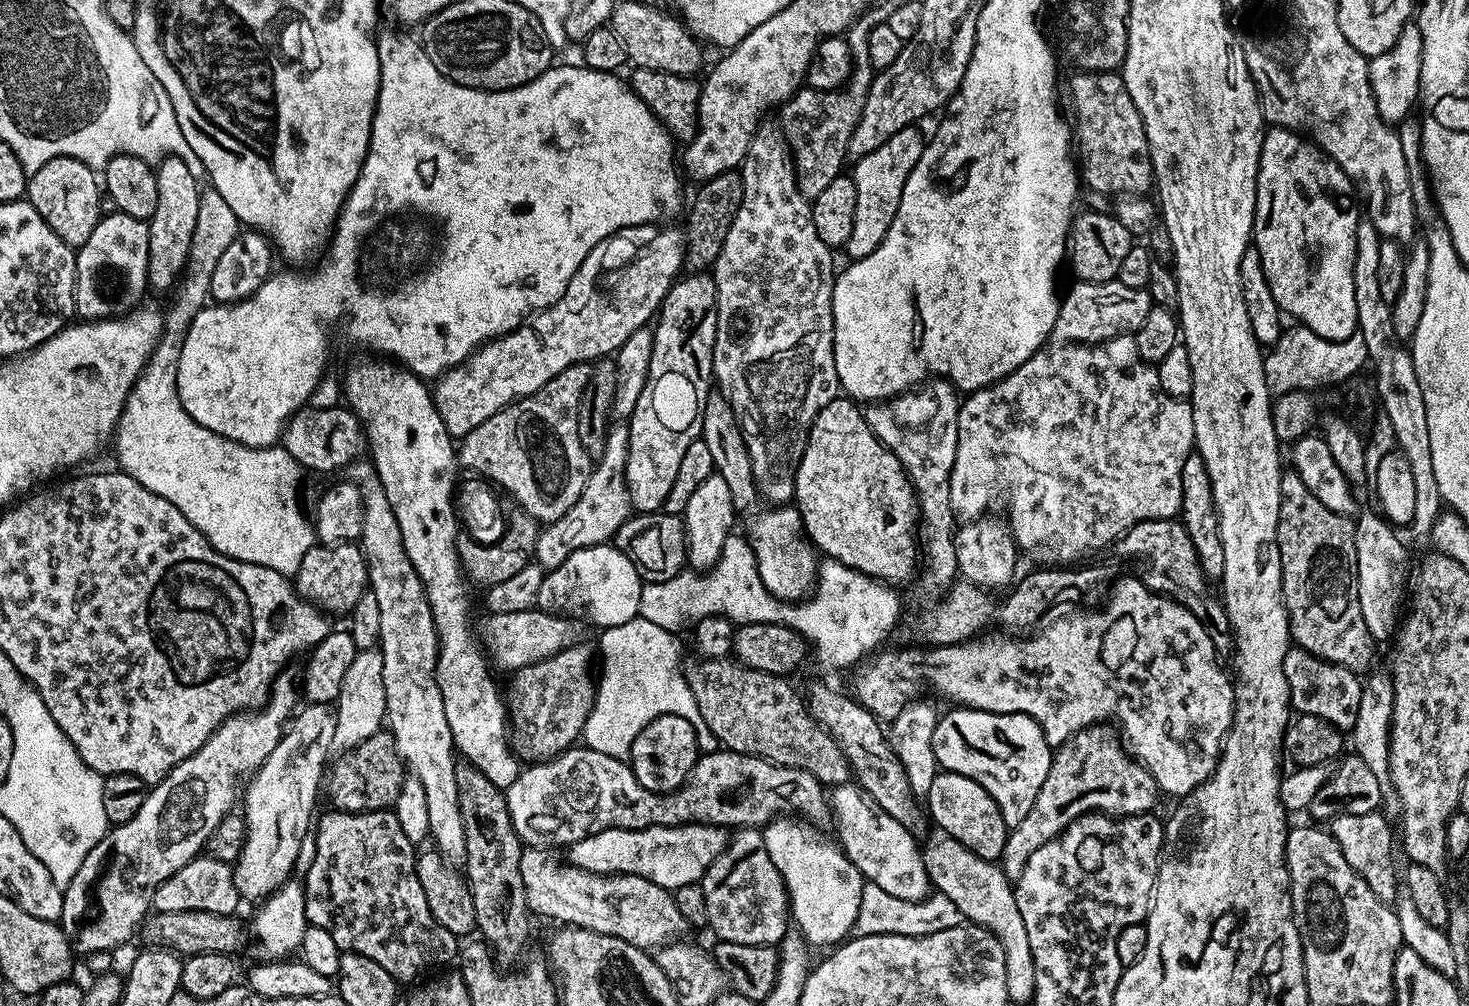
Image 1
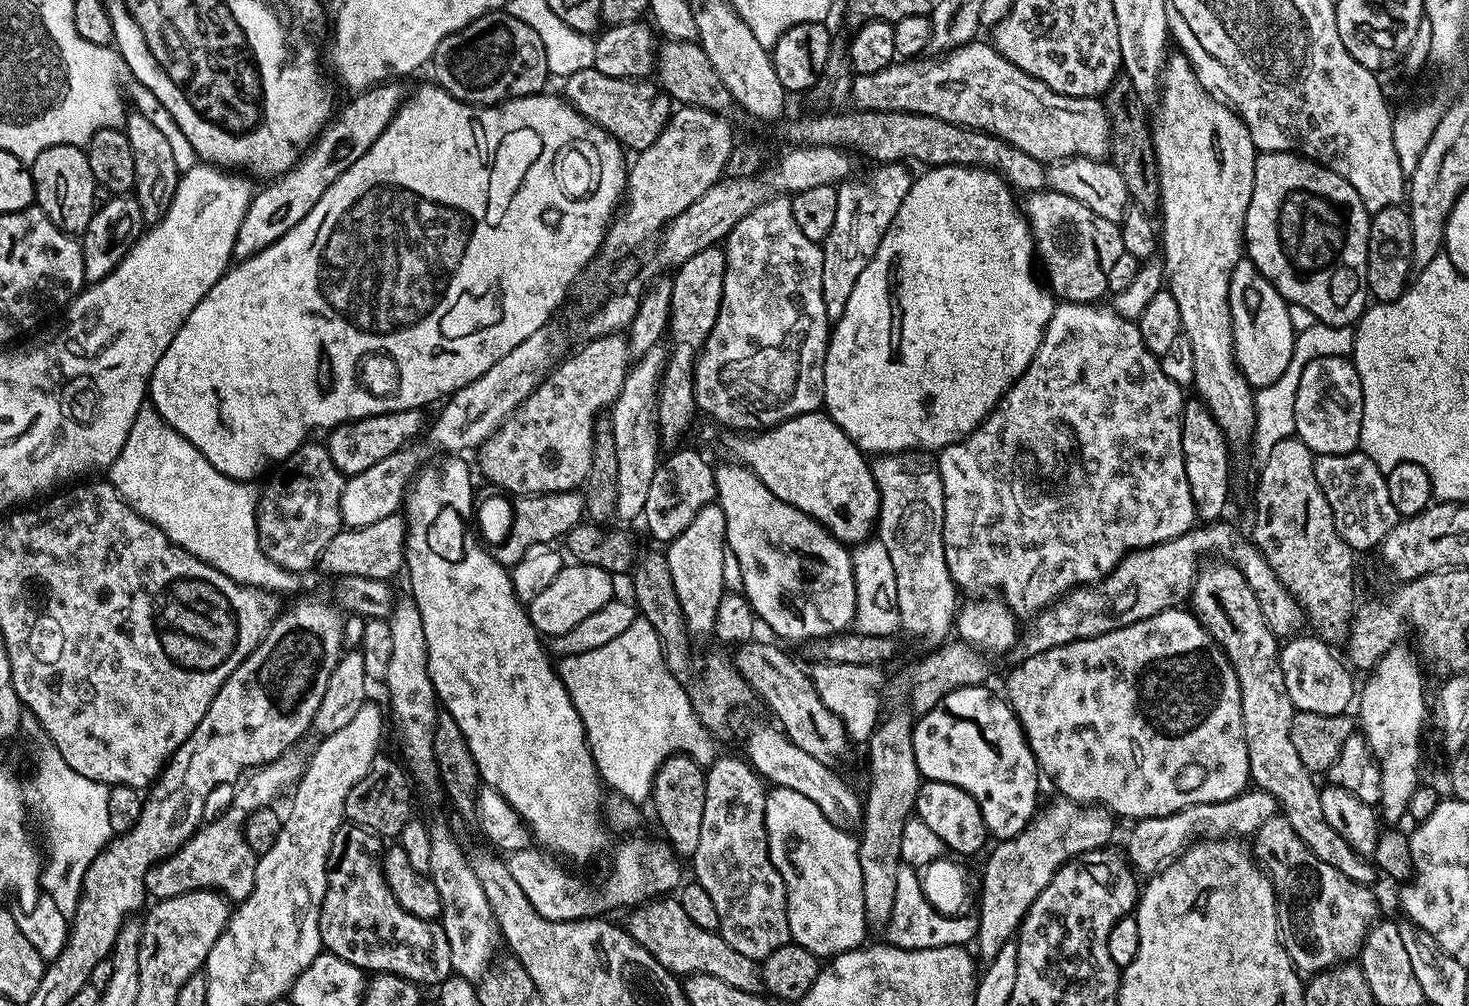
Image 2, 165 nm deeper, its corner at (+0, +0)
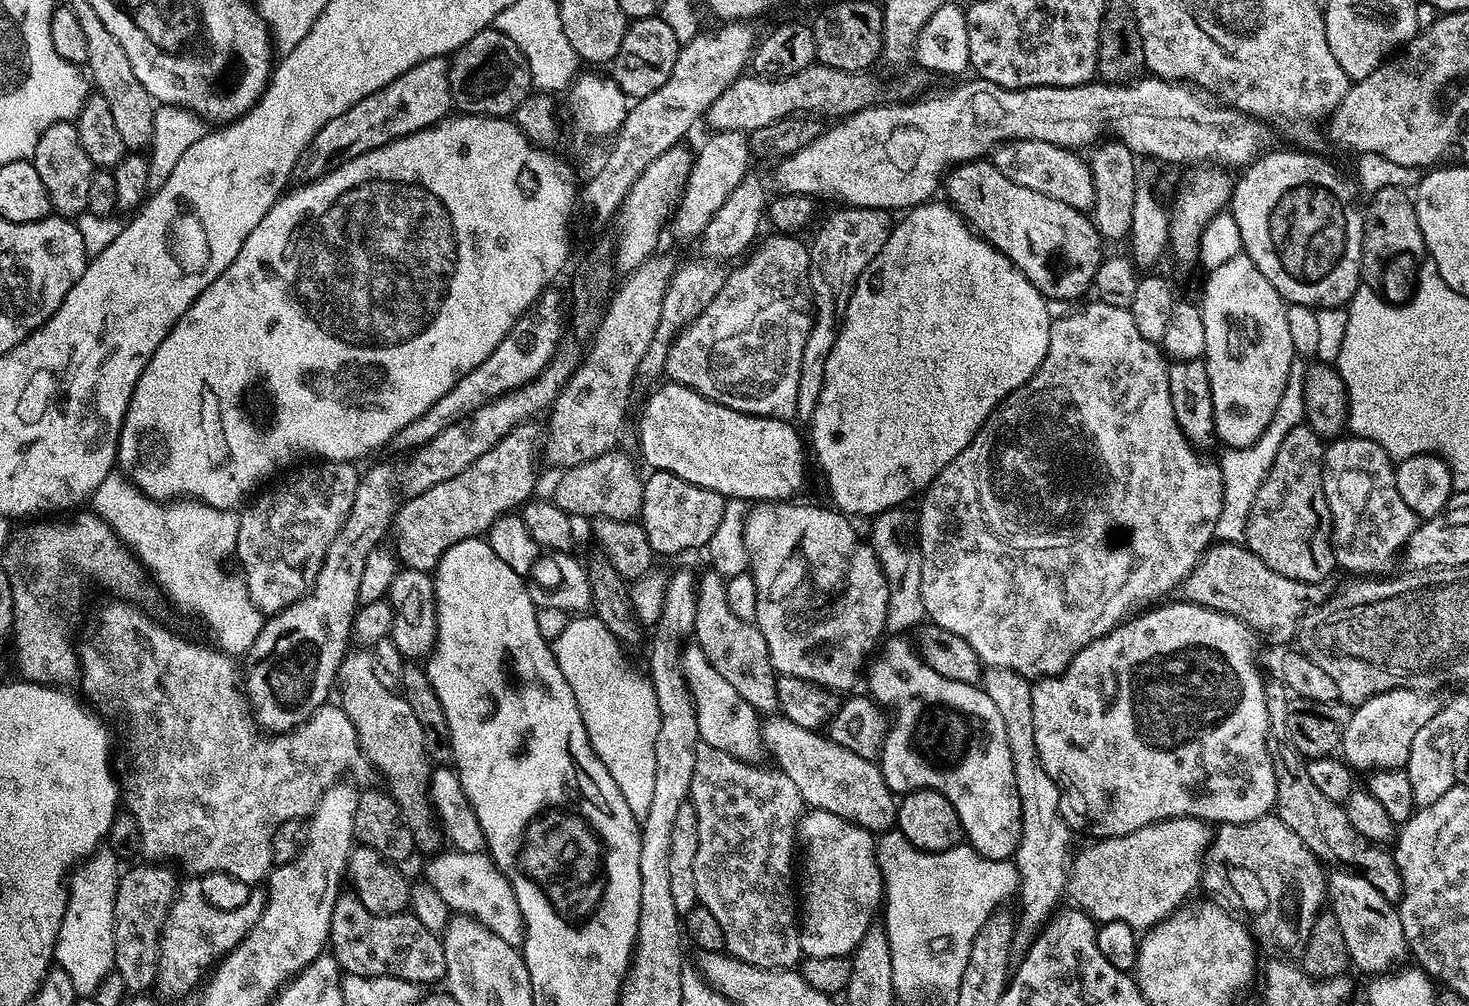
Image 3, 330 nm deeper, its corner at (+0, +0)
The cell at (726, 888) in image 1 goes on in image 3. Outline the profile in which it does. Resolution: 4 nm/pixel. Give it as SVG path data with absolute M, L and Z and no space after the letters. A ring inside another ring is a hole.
M706 743L696 745L696 757L694 758L694 778L690 782L688 791L690 802L694 806L694 814L698 814L698 854L694 858L694 886L698 886L696 899L714 918L718 918L718 926L722 926L724 935L724 947L731 956L736 956L742 962L752 963L755 967L769 969L795 969L801 963L800 950L800 926L798 923L798 892L792 888L792 855L798 852L798 829L800 819L806 811L806 805L802 794L799 793L794 782L776 766L763 768L763 763L751 760L740 760L734 754L728 754L726 750L718 750Z

